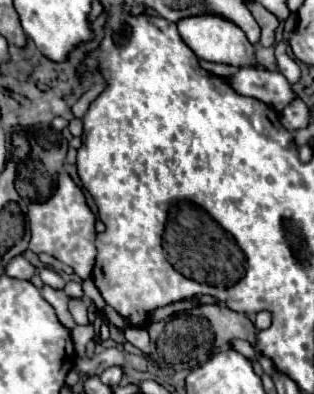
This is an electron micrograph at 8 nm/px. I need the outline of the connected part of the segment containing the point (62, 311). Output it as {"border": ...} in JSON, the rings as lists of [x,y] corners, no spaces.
{"border":[[[42,286],[42,296],[56,310],[56,316],[58,316],[60,324],[68,330],[74,330],[76,322],[72,320],[70,312],[68,312],[68,296],[64,294],[64,290],[52,290],[50,286]]]}

